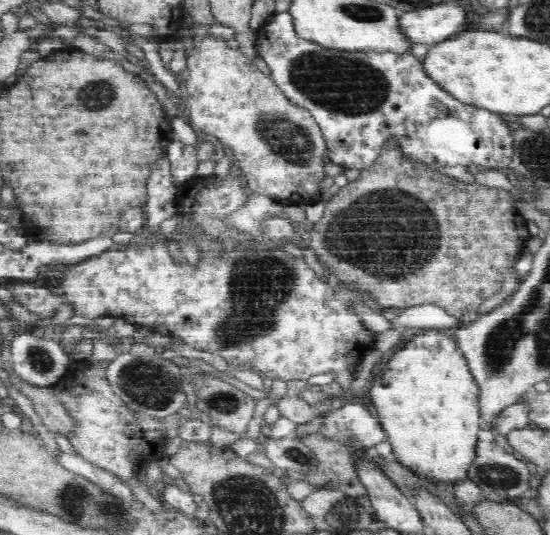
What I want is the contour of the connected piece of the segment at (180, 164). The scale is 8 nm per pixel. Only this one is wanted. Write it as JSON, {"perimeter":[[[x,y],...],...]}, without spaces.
{"perimeter":[[[173,141],[168,146],[167,158],[170,162],[171,175],[176,188],[186,186],[196,178],[197,165],[201,162],[197,156],[198,148],[183,142]]]}

